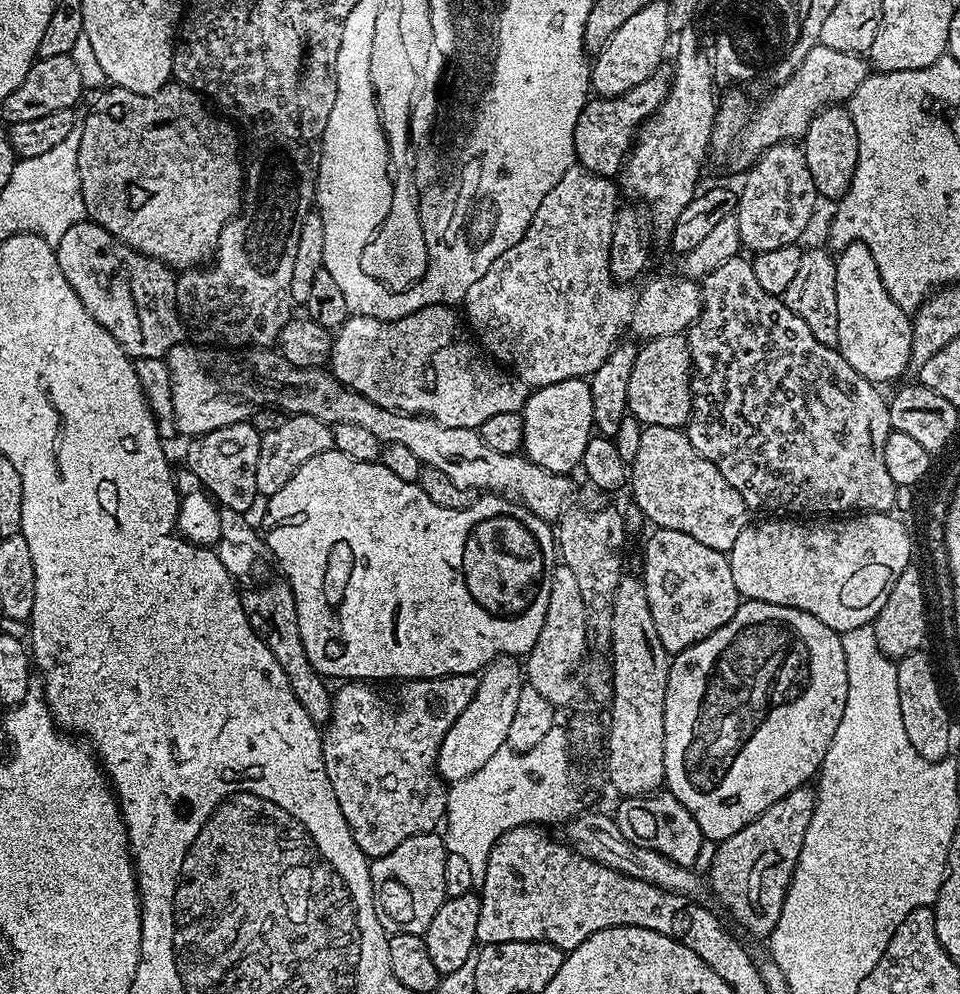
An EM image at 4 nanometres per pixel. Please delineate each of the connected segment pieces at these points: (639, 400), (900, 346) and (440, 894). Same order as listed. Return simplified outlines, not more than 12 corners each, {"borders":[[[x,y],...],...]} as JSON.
{"borders":[[[683,335],[636,349],[628,411],[683,429],[692,359]],[[869,248],[835,259],[838,342],[875,384],[908,369],[912,319]],[[443,835],[371,861],[372,899],[393,929],[423,936],[445,902]]]}

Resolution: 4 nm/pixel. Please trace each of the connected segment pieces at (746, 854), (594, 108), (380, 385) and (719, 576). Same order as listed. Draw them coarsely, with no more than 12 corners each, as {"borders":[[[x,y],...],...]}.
{"borders":[[[811,787],[715,845],[712,892],[752,936],[778,926]],[[661,66],[626,94],[589,99],[575,163],[615,177],[637,131],[668,96]],[[455,307],[349,315],[339,384],[479,430],[528,385],[480,360]],[[656,528],[642,579],[675,654],[726,626],[742,597],[725,553]]]}

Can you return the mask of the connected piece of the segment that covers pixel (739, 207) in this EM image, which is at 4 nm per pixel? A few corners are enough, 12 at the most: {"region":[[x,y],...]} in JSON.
{"region":[[770,146],[734,209],[755,254],[796,244],[818,201],[803,147]]}

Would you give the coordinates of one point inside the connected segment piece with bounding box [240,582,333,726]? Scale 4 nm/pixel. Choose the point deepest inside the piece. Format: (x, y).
(272, 613)

